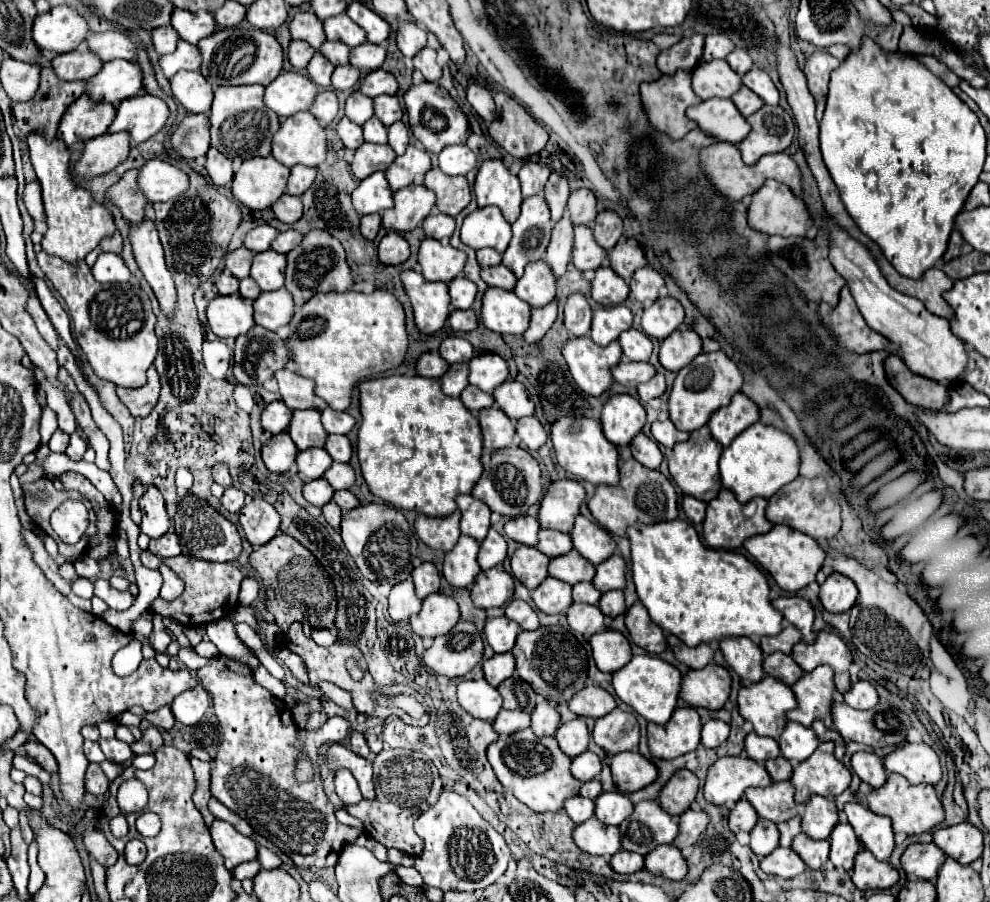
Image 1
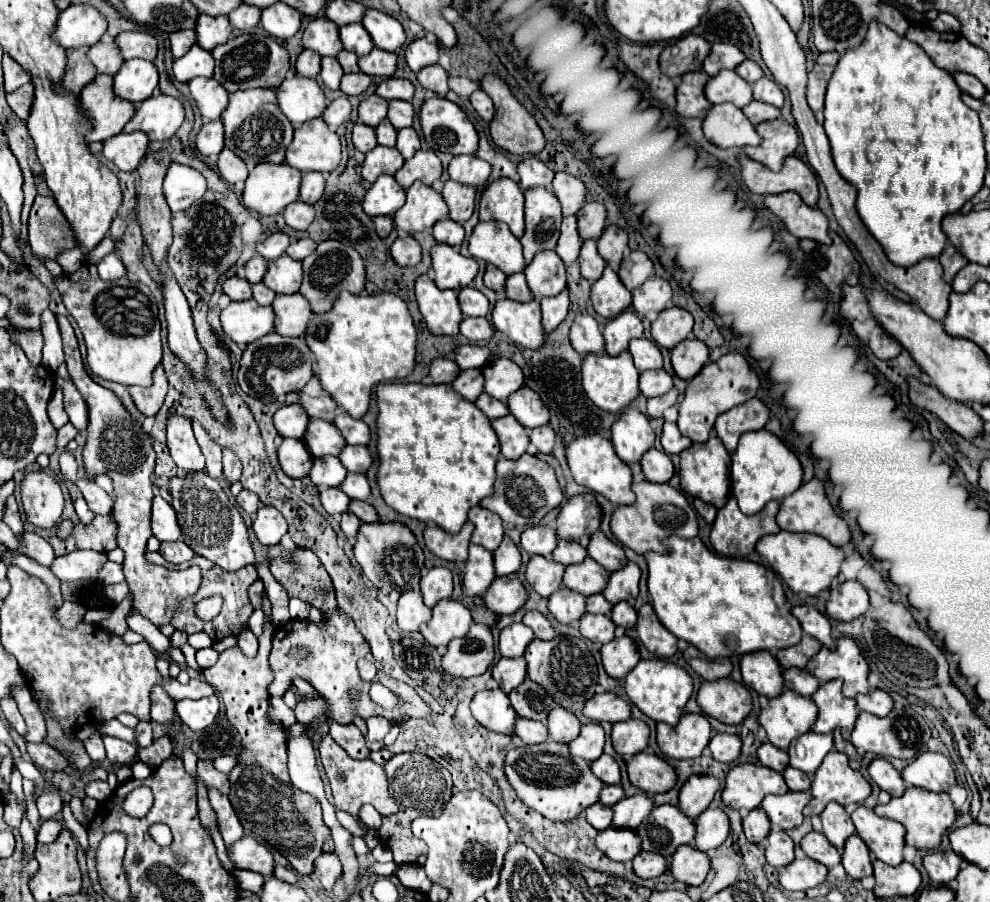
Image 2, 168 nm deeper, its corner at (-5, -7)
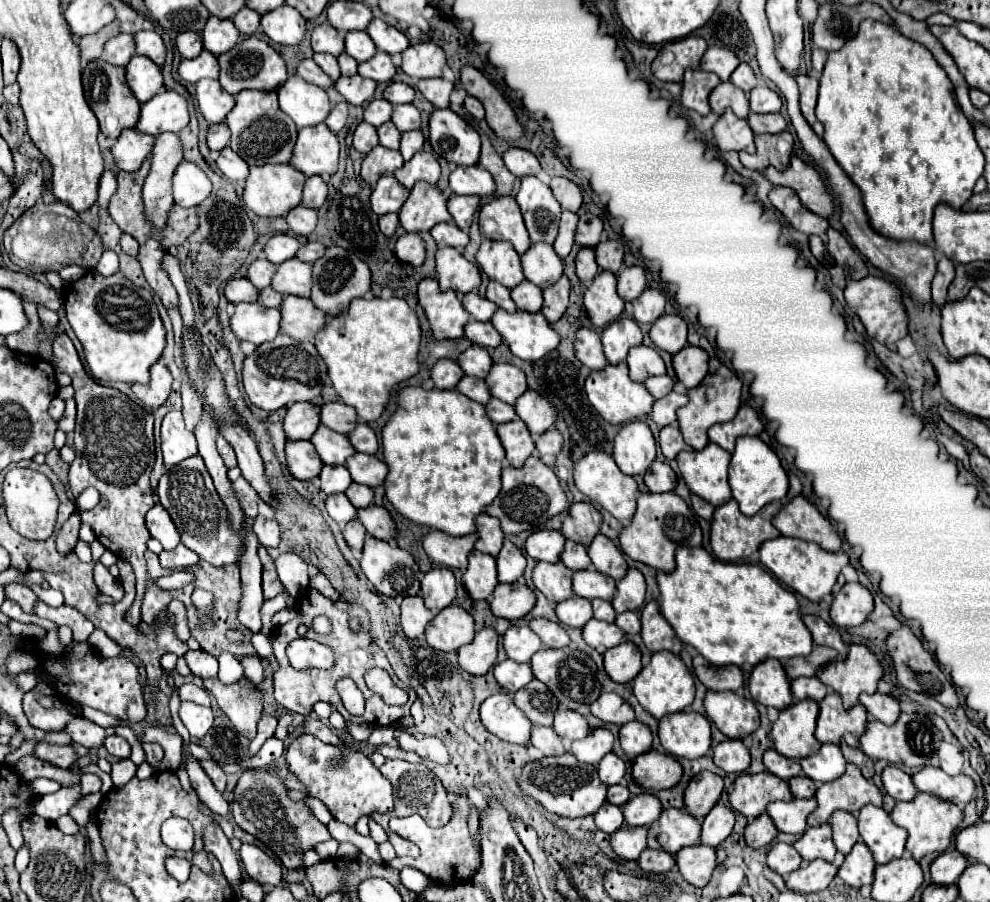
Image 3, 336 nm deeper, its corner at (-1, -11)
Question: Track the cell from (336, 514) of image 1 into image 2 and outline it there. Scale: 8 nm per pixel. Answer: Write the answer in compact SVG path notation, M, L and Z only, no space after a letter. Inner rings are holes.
M346 512L344 516L340 516L340 528L346 534L346 538L348 538L350 544L354 544L354 538L356 538L356 532L358 532L360 524L362 522L354 514L350 514L350 512Z

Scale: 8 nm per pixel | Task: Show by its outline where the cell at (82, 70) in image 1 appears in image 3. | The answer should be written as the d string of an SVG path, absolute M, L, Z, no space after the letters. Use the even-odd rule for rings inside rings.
M118 34L106 42L102 58L114 66L126 66L134 54L136 54L134 34Z

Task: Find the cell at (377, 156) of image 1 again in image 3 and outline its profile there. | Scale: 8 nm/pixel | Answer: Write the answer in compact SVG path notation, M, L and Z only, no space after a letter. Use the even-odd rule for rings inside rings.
M376 146L362 160L360 176L362 176L364 182L376 184L376 180L380 176L394 174L394 170L398 170L402 164L404 164L404 160L402 160L402 154L398 150L390 150L390 148L384 148L384 146Z

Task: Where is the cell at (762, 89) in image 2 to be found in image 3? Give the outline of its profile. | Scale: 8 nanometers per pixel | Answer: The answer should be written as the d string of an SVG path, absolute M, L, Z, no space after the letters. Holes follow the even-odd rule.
M760 84L750 92L750 110L756 114L770 114L770 112L780 112L782 100L780 96L770 90L768 86Z

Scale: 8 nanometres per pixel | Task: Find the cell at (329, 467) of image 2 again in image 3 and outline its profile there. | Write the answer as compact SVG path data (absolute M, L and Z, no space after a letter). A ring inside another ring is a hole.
M324 466L318 476L318 484L322 494L330 496L336 492L346 492L352 484L352 478L346 466Z

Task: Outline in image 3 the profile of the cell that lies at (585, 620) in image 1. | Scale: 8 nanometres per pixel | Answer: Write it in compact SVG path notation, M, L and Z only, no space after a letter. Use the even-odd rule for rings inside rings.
M592 618L584 626L584 640L594 650L598 650L600 654L604 654L608 648L618 646L624 640L624 632L616 624L608 624L608 622Z

